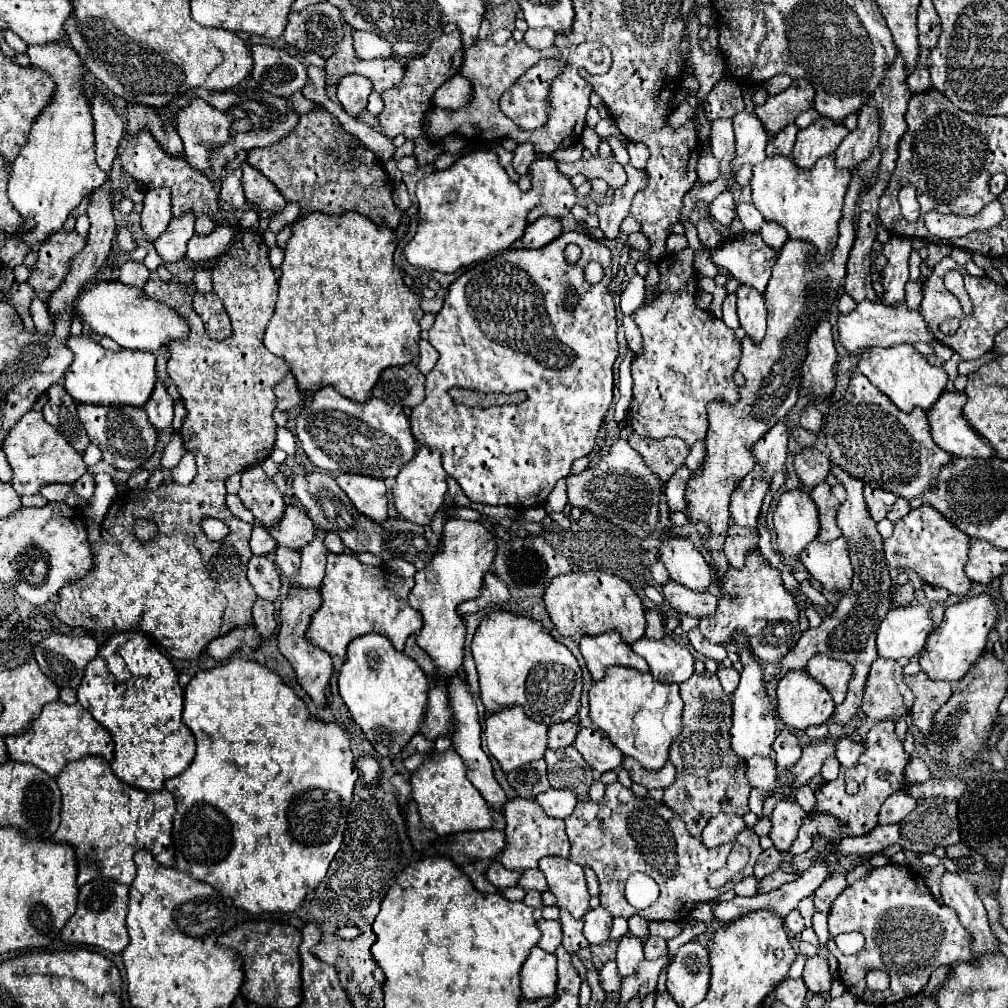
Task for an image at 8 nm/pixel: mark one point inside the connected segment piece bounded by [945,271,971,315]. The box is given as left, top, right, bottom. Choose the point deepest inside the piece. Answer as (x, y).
(953, 279)

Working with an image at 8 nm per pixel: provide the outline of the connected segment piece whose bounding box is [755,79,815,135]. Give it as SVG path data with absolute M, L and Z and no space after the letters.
M797 79L789 89L767 99L765 105L755 109L755 115L761 119L769 135L779 133L785 125L791 125L801 111L813 107L815 89L807 79Z

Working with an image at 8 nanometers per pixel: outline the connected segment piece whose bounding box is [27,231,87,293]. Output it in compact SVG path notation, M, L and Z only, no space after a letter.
M57 231L39 247L39 261L31 271L29 285L35 291L53 293L55 287L67 275L71 259L85 247L87 237L77 235L77 231Z

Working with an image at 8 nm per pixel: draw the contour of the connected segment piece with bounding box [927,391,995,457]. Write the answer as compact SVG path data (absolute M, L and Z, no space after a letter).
M945 391L927 411L933 441L955 457L993 457L995 449L963 417L965 401L965 393Z

